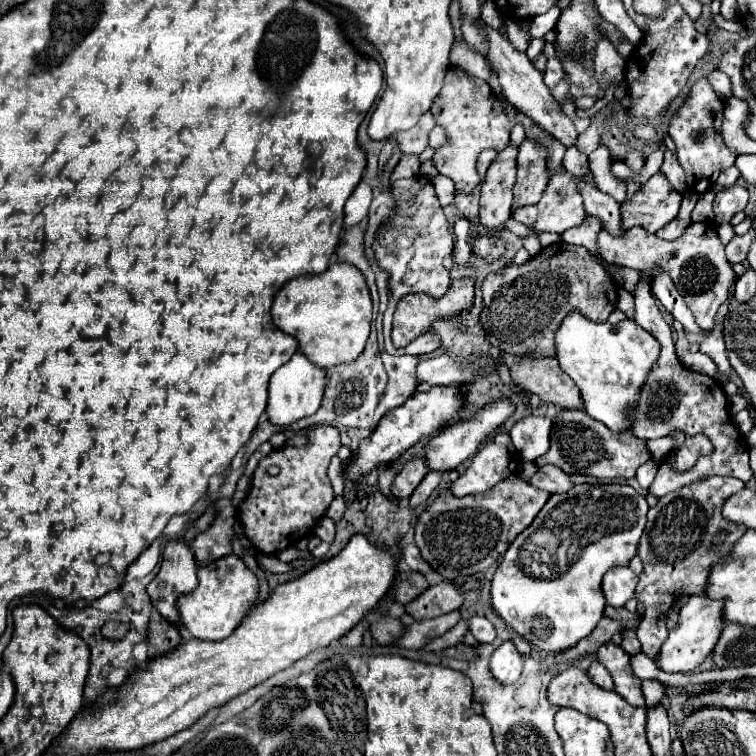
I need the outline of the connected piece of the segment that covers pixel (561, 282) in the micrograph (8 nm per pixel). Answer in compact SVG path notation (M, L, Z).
M564 241L544 247L520 267L504 267L498 273L490 273L482 283L482 291L484 311L480 321L488 339L496 349L512 355L534 353L552 357L556 353L554 333L568 311L580 309L582 315L606 321L618 303L616 283L612 283L604 267L584 247Z

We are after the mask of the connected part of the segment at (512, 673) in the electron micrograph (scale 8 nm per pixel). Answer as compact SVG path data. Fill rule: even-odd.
M504 641L490 657L490 675L502 685L510 685L518 681L520 673L522 673L522 655L510 641Z

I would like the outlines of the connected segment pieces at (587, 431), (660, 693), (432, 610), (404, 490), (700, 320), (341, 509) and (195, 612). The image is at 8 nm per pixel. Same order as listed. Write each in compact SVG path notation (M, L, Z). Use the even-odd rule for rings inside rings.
M560 411L554 417L552 433L550 433L550 449L536 459L536 465L556 465L568 475L592 475L598 479L616 479L624 477L630 479L636 475L636 469L650 459L646 449L646 441L632 435L632 431L608 431L602 423L596 423L584 411Z
M654 679L642 681L642 692L645 697L645 705L648 708L659 704L665 695L662 683Z
M442 581L434 587L428 587L422 595L410 601L406 605L406 613L410 613L416 621L424 621L456 611L460 605L462 605L460 591L452 583Z
M416 457L416 459L408 461L404 465L404 469L396 475L396 479L394 479L392 487L390 487L392 495L396 499L400 499L400 501L408 499L412 495L412 491L420 485L420 481L424 479L426 473L428 473L428 467L426 467L426 463L424 463L422 457Z
M692 223L678 241L662 241L642 227L632 227L624 235L610 235L606 229L598 237L600 253L606 261L640 271L646 279L654 279L656 271L666 271L680 293L684 295L688 307L700 329L712 331L714 315L718 307L726 301L730 287L736 281L732 265L724 255L724 245L720 243L716 229L710 223ZM684 275L684 279L682 279ZM684 281L684 283L682 283Z
M336 496L330 504L328 510L326 511L326 516L330 517L335 522L337 522L342 518L346 509L347 506L344 501L344 497Z
M228 555L228 557L222 557L222 559L214 561L214 563L198 567L198 581L200 581L198 587L190 595L180 597L180 601L178 601L178 611L182 615L182 623L192 633L192 637L196 637L196 639L202 639L202 641L220 641L220 639L226 639L228 635L232 635L232 631L248 615L248 611L250 611L248 607L256 605L256 601L258 601L258 579L244 565L242 559L238 559L236 555Z

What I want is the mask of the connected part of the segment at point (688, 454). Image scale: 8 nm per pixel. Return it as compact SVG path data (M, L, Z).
M706 435L686 437L686 441L682 443L682 447L678 449L678 455L676 455L676 469L686 471L688 467L692 467L696 463L696 459L700 455L708 455L710 451L712 451L712 443L708 443Z

